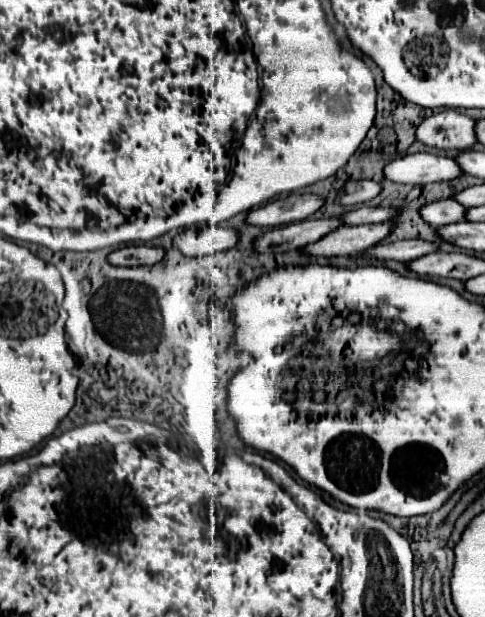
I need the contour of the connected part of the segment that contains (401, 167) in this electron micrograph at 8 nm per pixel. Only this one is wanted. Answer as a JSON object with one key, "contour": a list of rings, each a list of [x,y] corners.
{"contour":[[[414,153],[402,159],[396,159],[384,167],[384,175],[396,183],[412,183],[412,185],[428,185],[440,181],[452,181],[464,171],[452,157],[430,155],[430,153]]]}

